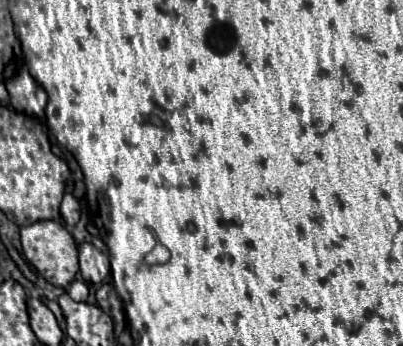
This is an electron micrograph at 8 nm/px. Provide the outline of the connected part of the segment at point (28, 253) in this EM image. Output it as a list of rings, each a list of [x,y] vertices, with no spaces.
[[[37,221],[33,225],[21,227],[21,245],[23,253],[29,259],[29,263],[39,271],[39,275],[57,285],[57,287],[69,287],[79,271],[77,263],[77,245],[71,233],[57,221]]]

